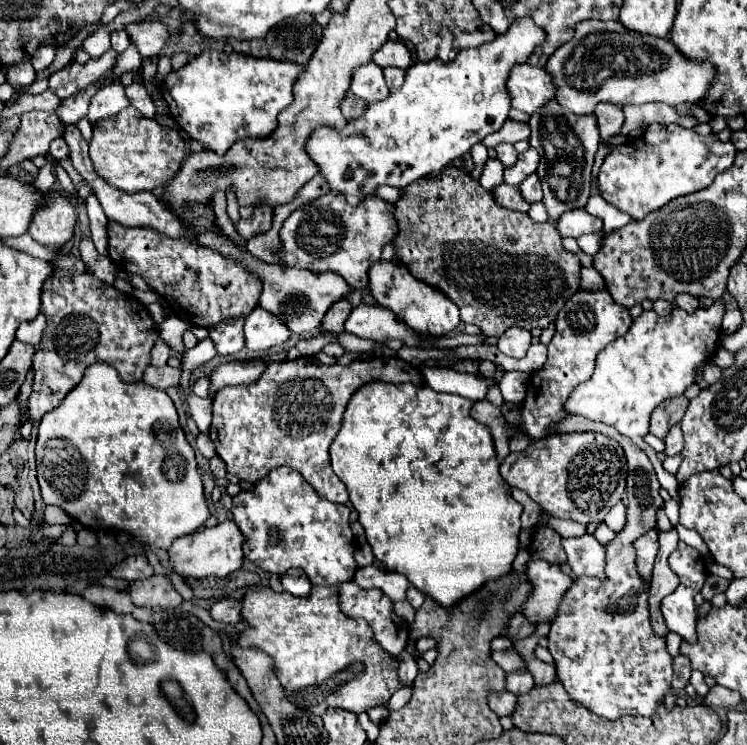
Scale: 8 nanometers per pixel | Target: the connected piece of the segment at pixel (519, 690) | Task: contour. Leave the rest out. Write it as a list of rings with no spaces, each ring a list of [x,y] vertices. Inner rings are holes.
[[[509,673],[507,675],[507,691],[515,693],[515,695],[523,695],[533,687],[533,677],[531,673]]]

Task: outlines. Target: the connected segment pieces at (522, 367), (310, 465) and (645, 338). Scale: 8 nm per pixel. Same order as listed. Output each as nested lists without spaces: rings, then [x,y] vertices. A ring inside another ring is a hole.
[[[537,343],[537,345],[531,345],[531,347],[529,347],[527,355],[525,355],[521,361],[503,355],[499,363],[505,367],[505,371],[507,371],[507,369],[509,369],[509,371],[537,371],[537,369],[543,367],[545,359],[547,359],[547,347],[545,347],[543,343]]]
[[[313,357],[281,361],[251,387],[231,387],[213,399],[211,435],[227,471],[255,483],[271,469],[289,465],[333,503],[347,503],[349,495],[329,463],[329,447],[341,429],[345,407],[353,393],[371,381],[425,385],[421,371],[399,357],[375,357],[351,365],[323,365]]]
[[[717,299],[709,309],[697,309],[687,313],[679,307],[667,317],[659,317],[653,309],[643,311],[633,319],[629,331],[607,345],[597,355],[597,367],[589,381],[581,383],[567,401],[567,411],[615,427],[621,435],[629,437],[649,457],[662,488],[679,500],[679,482],[667,472],[656,451],[647,446],[643,437],[649,433],[651,411],[665,399],[673,399],[685,393],[695,383],[697,367],[713,357],[721,341],[721,319],[727,307],[723,299]]]

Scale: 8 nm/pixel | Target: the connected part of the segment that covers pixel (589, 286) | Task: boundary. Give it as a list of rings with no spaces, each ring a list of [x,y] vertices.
[[[583,267],[581,271],[581,289],[585,291],[601,291],[605,289],[605,281],[601,277],[601,273],[595,267]]]

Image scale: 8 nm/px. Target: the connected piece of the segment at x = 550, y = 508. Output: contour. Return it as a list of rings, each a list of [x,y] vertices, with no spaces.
[[[559,433],[531,443],[523,453],[509,453],[501,463],[501,477],[525,491],[545,513],[577,523],[601,523],[607,511],[625,495],[627,465],[617,441],[601,433]]]

